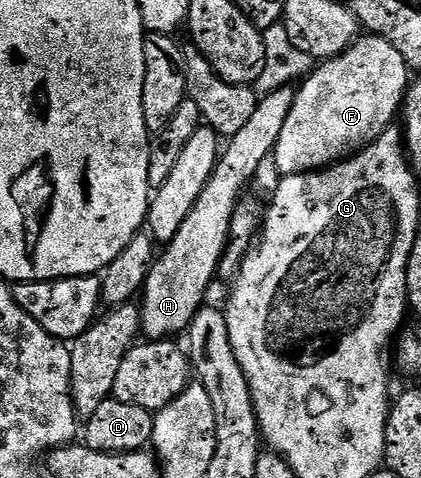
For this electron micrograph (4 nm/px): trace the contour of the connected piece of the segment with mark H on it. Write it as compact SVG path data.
M287 86L267 91L259 99L256 114L252 114L244 130L229 137L227 144L230 145L221 149L218 165L210 175L208 186L204 186L204 194L200 194L196 206L192 206L192 214L188 214L184 226L176 230L176 238L172 238L155 259L154 269L148 274L146 287L140 293L141 331L148 334L150 340L174 338L177 332L185 333L194 316L207 303L206 291L214 275L219 275L222 255L230 243L230 223L240 208L238 199L242 191L247 191L260 162L272 155L280 130L284 130L284 122L288 122L295 95L295 89Z

